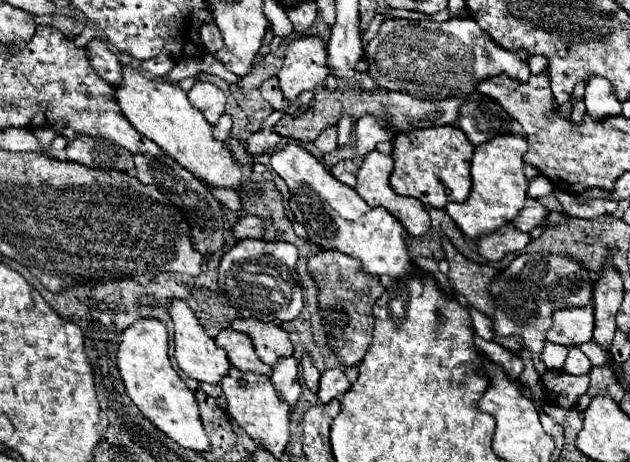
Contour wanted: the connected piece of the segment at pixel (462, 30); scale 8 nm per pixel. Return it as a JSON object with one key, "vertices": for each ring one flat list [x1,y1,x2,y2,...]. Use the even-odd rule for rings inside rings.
{"vertices":[[388,17,382,25,376,37,366,45,366,61,368,61,368,73,372,79,386,91,402,91,410,93,418,99,448,99,448,97,460,97,470,95,474,91,474,85,478,85,484,77,492,77,492,73,508,73,510,77,518,81,528,81,530,71,526,65,526,49,520,51,506,51,502,49,472,17,454,17,446,23,436,23,432,19,392,19]]}

